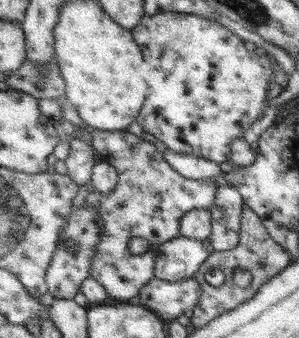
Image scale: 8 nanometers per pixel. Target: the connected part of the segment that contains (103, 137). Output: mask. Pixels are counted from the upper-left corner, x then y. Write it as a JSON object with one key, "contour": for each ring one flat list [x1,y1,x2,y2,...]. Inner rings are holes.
{"contour":[[91,129,91,136,94,136,92,145,97,152,101,153,102,160,111,164,119,174,117,188,111,194,102,195,98,215,105,223,105,234,101,242,96,246,94,254,93,268,90,276,98,280,105,286,108,296,114,302,128,302,135,296,139,297,142,288,155,278,156,256,158,255,158,246,179,238,181,235,180,224,186,212,195,209,213,208,217,202,217,192,221,183,220,179,195,180,187,179,185,176,175,171,169,162,165,160,164,152,157,150,155,144,143,140,143,137,123,131,104,131],[131,238,142,238,150,243,151,249,141,254,131,254,129,250,129,240]]}

